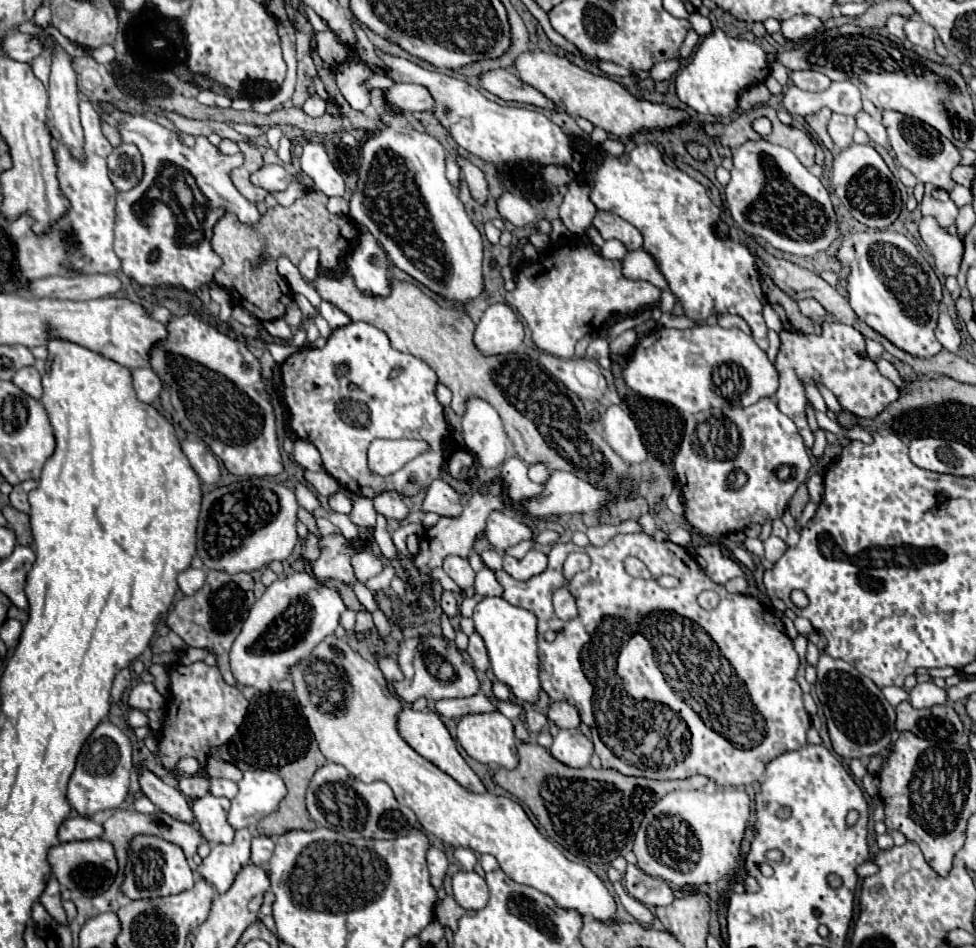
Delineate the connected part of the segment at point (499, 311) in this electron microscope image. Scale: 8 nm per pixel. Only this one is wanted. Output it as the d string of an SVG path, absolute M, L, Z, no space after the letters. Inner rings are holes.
M506 303L490 305L484 311L482 321L476 325L474 343L482 353L506 355L518 351L524 341L524 327L518 321L516 313Z

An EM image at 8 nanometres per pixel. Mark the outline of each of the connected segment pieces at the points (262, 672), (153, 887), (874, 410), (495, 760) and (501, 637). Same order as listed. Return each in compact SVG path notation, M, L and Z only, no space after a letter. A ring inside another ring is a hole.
M306 571L274 581L250 609L232 645L230 665L238 685L252 685L264 691L272 683L288 679L290 667L304 659L326 635L334 633L344 609L340 593Z
M150 835L132 837L128 845L124 881L120 885L124 895L128 895L130 899L146 899L146 897L154 899L154 897L174 895L190 887L192 887L192 871L182 849L178 849L178 845L170 841L162 841L160 837L150 837Z
M824 321L820 335L802 335L784 329L780 333L780 341L782 345L774 363L780 373L780 387L776 391L778 409L796 423L806 449L812 449L814 445L814 435L806 419L806 383L820 383L824 387L830 387L842 407L864 419L874 419L878 413L882 413L882 409L886 409L886 405L900 397L898 387L882 377L874 361L866 355L866 339L852 325L844 325L840 321Z
M500 711L496 713L482 713L482 715L466 715L458 723L458 741L464 747L464 751L484 765L496 765L502 769L514 769L518 765L518 749L516 749L516 737L514 737L514 725L508 717L504 717Z
M484 597L472 615L476 631L486 643L492 671L498 681L506 683L518 701L534 703L538 701L540 679L538 679L538 631L536 615L528 613L522 607L514 607L502 597Z

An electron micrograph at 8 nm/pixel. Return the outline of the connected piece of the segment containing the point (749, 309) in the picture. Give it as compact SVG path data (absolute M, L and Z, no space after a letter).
M638 145L630 153L630 161L624 165L616 157L606 157L592 173L590 173L590 187L592 187L592 203L598 209L610 211L632 223L644 237L644 251L650 253L662 275L666 277L672 293L682 301L684 315L696 321L704 321L710 315L722 315L732 313L740 315L752 329L752 339L760 349L768 349L768 337L766 337L766 323L762 317L764 307L764 295L760 287L760 273L754 265L754 255L734 243L729 237L718 237L714 227L720 219L720 209L710 201L706 189L694 181L688 173L668 167L662 159L662 153L654 145Z

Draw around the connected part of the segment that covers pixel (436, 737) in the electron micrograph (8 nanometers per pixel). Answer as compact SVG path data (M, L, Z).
M404 707L398 713L398 733L402 735L402 739L414 749L418 751L424 759L432 761L436 767L440 767L444 773L448 773L452 779L456 779L462 787L466 787L472 793L484 793L486 787L482 785L482 781L478 779L478 775L468 767L468 763L462 759L462 755L456 749L454 739L450 737L446 725L442 723L442 719L434 713L434 711L414 711L410 707Z

